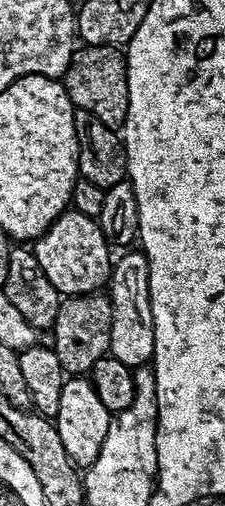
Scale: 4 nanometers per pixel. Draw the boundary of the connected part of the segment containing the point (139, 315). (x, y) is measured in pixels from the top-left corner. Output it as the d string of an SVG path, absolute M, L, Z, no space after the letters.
M124 251L121 257L117 256L115 258L112 267L112 276L108 279L108 284L106 286L107 292L112 298L112 322L110 323L110 347L108 348L109 354L114 359L118 359L122 363L133 367L143 366L145 363L151 362L152 356L154 355L154 315L150 311L150 275L148 274L148 260L146 255L142 251L135 251L136 253L128 253L132 251Z

